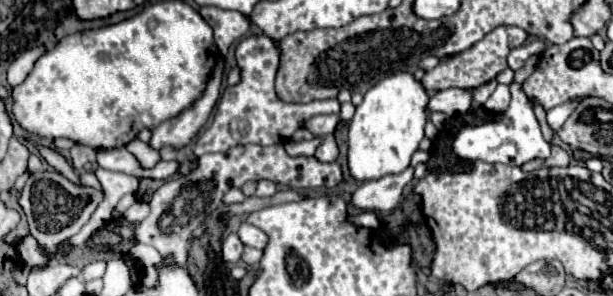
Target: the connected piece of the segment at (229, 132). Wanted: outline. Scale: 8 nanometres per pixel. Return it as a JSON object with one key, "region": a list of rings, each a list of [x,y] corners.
{"region":[[[251,35],[243,39],[235,55],[237,55],[237,65],[241,69],[241,79],[237,85],[227,87],[223,91],[213,123],[197,139],[195,145],[197,157],[215,151],[227,151],[235,145],[247,145],[247,143],[257,143],[257,145],[285,143],[299,127],[303,127],[303,121],[307,121],[307,117],[321,113],[339,113],[337,99],[311,101],[301,105],[301,103],[285,103],[277,97],[273,83],[279,65],[279,49],[273,45],[273,39],[269,39],[267,35]]]}

